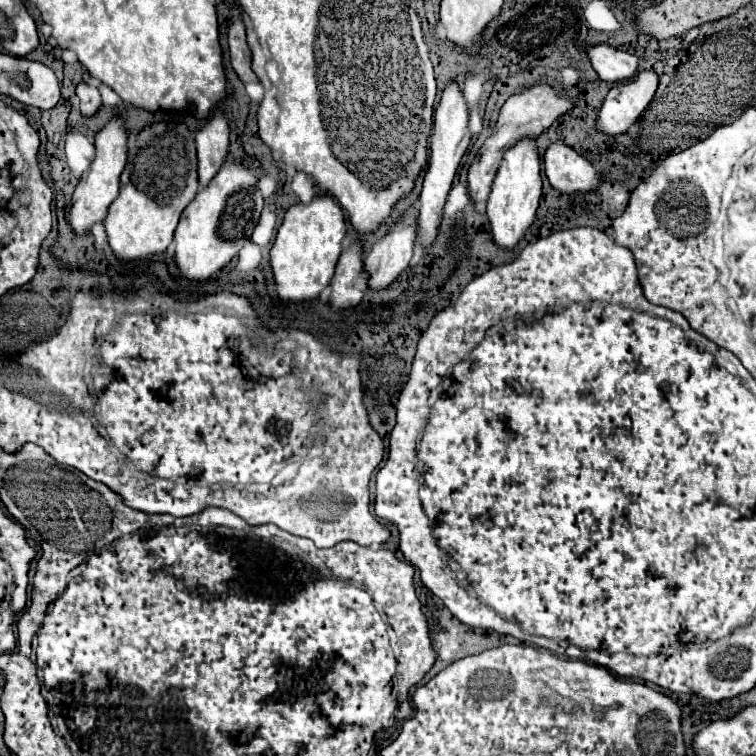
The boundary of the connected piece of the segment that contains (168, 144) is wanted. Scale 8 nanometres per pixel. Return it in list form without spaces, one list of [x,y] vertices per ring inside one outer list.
[[[156,123],[136,133],[136,145],[120,177],[120,195],[104,219],[112,253],[124,263],[164,253],[172,243],[182,211],[198,193],[196,177],[194,133],[184,123]]]

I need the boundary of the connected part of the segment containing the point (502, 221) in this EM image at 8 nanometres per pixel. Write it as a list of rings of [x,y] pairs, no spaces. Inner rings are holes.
[[[522,139],[504,153],[486,207],[486,215],[492,227],[492,237],[500,249],[512,251],[520,243],[520,239],[534,221],[540,195],[542,195],[542,177],[540,177],[540,159],[536,151],[536,143],[532,139]]]

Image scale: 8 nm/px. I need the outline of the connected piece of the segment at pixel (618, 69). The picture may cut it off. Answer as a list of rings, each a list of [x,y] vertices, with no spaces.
[[[596,45],[588,49],[588,55],[602,81],[624,83],[638,73],[638,57],[628,51],[618,51],[610,45]]]

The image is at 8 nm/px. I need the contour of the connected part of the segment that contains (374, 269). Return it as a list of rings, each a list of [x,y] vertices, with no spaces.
[[[412,207],[394,227],[382,237],[364,259],[364,273],[368,273],[368,291],[384,291],[408,267],[414,253],[414,227],[418,209]]]

